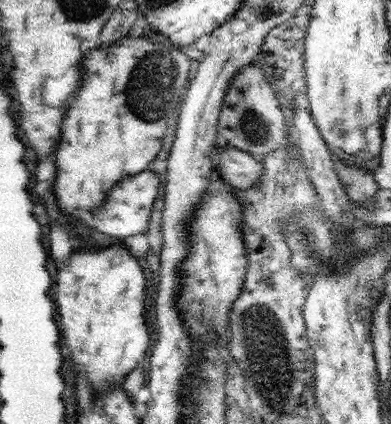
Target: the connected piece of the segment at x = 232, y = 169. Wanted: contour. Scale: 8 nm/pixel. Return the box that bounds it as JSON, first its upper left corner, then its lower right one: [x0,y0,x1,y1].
[212,146,263,189]

